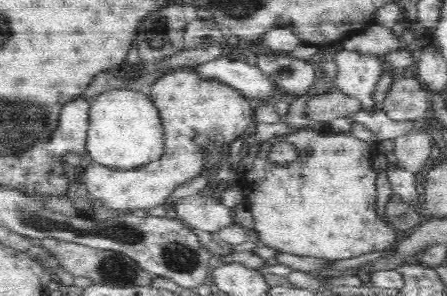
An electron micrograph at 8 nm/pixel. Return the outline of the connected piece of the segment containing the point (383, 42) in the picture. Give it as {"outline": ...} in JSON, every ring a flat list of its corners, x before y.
{"outline":[[372,22,360,31,360,34,354,37,346,37,345,47,350,52,359,52,360,54,378,54,384,55,387,52,406,48,402,38,395,37,390,28,380,27]]}

